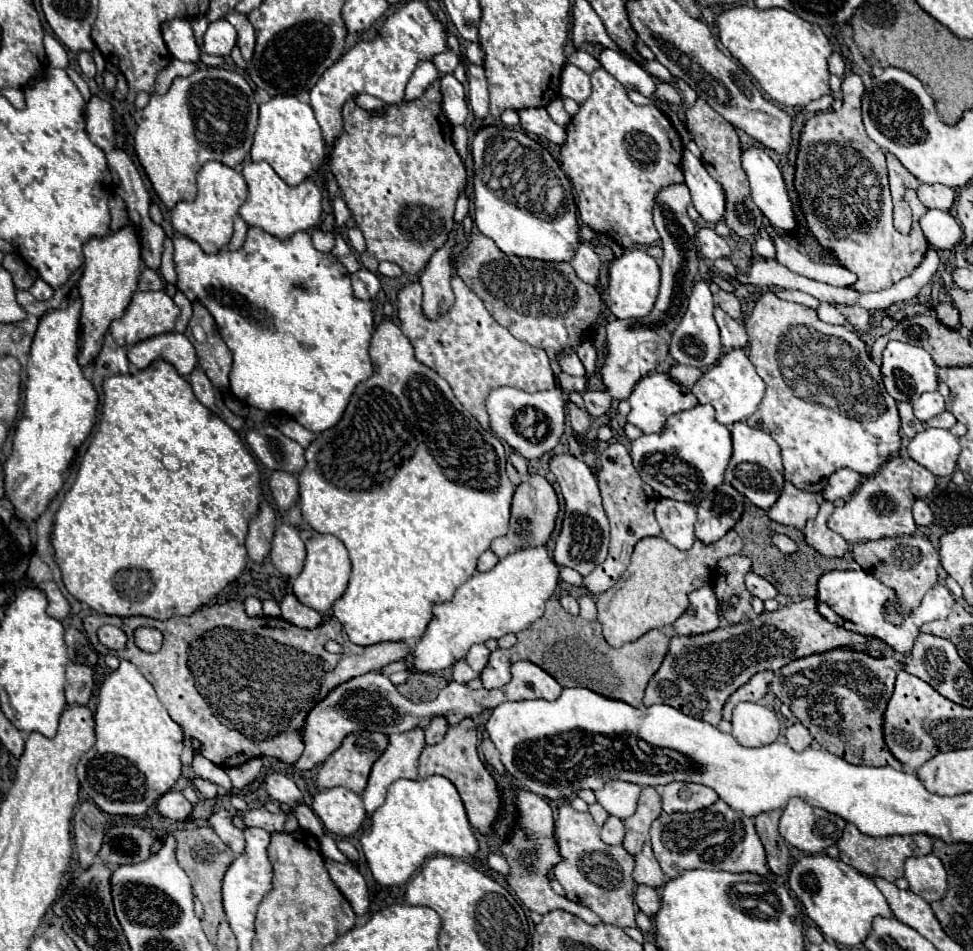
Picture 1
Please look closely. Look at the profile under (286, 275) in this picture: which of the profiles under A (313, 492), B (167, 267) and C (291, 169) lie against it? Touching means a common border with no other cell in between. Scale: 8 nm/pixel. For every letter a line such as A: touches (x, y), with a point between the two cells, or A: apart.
A: touches (359, 383)
B: touches (174, 262)
C: apart

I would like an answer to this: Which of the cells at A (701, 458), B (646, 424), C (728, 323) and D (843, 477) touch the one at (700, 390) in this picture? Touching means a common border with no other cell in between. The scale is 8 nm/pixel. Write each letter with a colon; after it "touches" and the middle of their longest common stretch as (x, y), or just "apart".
A: touches (714, 414)
B: touches (693, 385)
C: touches (734, 348)
D: apart

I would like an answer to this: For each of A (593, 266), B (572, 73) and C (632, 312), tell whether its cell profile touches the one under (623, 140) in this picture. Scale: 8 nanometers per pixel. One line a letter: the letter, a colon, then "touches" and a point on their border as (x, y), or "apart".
A: touches (589, 227)
B: touches (590, 89)
C: touches (635, 246)

